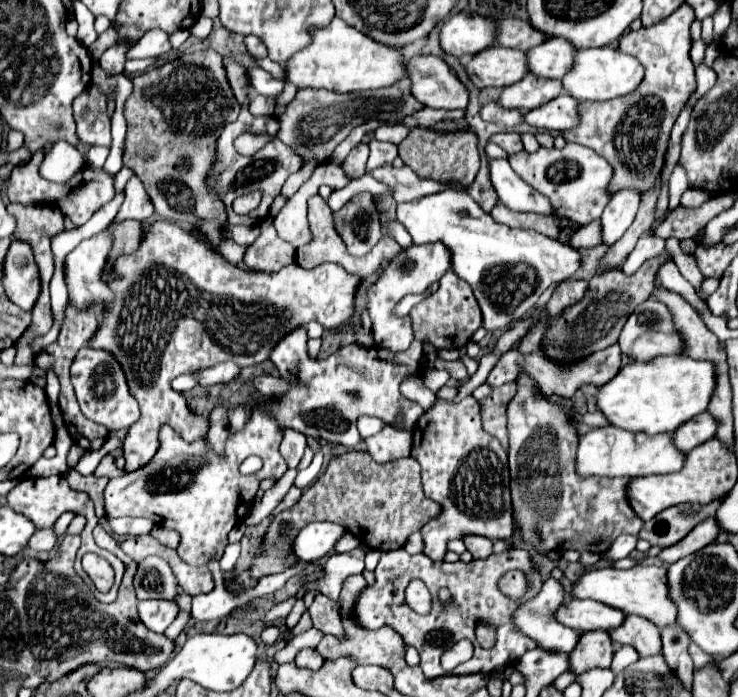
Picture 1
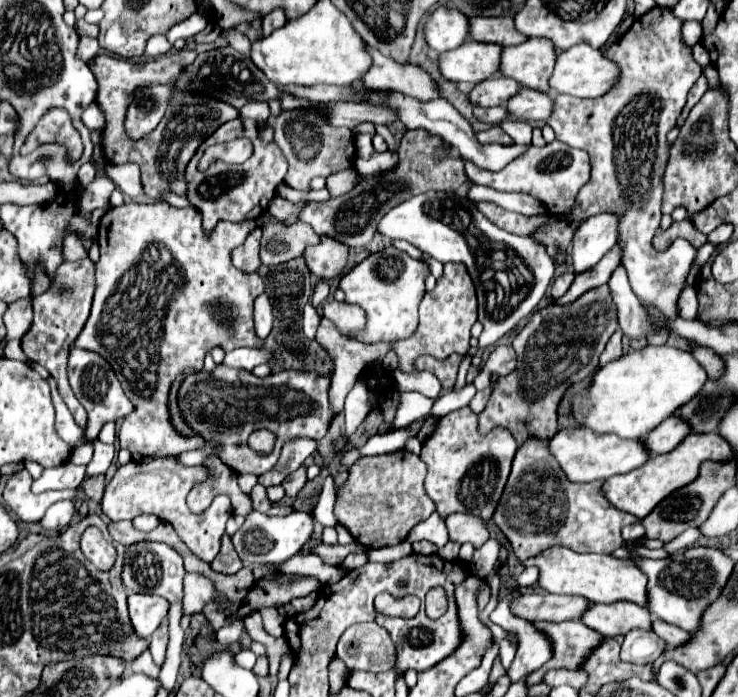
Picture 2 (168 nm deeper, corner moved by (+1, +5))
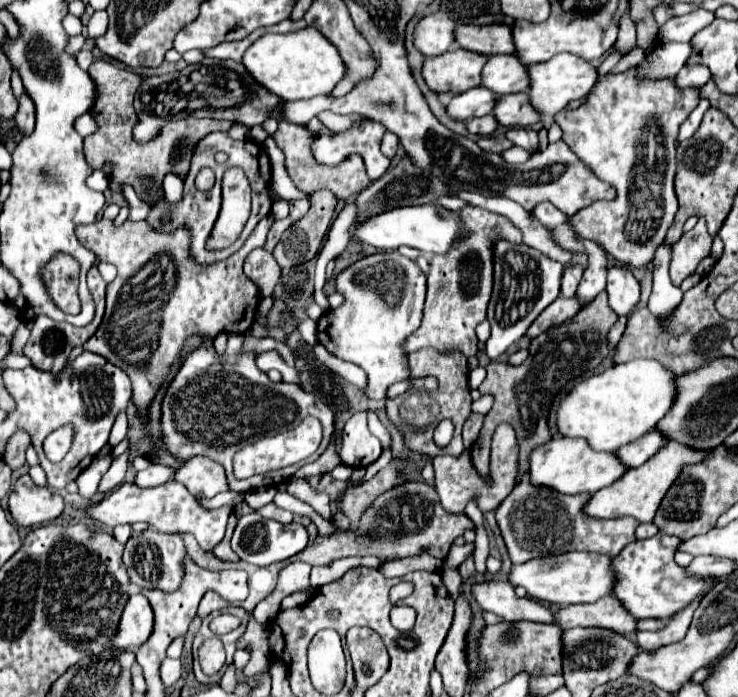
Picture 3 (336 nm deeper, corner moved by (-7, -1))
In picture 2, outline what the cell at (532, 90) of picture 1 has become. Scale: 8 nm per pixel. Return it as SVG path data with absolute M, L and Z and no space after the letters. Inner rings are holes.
M496 75L492 79L478 83L468 97L472 103L482 107L496 107L496 105L504 107L506 101L520 91L522 91L522 85L518 85L518 81L506 75Z

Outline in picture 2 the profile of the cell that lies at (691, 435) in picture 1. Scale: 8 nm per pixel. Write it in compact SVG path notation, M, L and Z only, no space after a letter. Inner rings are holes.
M668 417L666 421L662 421L662 425L658 425L658 429L654 429L654 433L646 435L646 449L654 455L664 455L670 453L672 449L676 449L688 435L692 433L690 423L680 417Z

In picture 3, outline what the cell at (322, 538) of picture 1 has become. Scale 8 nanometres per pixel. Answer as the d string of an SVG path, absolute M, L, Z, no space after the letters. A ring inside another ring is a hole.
M258 511L240 517L238 525L234 529L234 535L232 535L232 549L238 553L238 557L242 561L248 561L248 563L254 563L260 567L290 559L292 555L300 553L306 545L308 545L308 533L306 533L304 525L300 525L300 523L282 525L282 523L272 521L272 519L260 517Z

